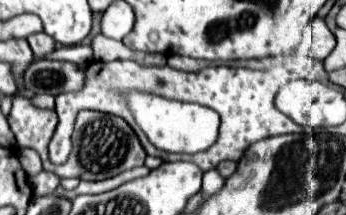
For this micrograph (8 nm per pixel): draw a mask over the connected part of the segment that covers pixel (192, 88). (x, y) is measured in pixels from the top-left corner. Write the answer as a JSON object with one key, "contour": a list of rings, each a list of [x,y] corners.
{"contour":[[[115,60],[115,62],[91,62],[85,68],[85,84],[79,92],[67,92],[67,94],[59,94],[55,98],[57,104],[57,114],[59,114],[59,124],[57,130],[53,134],[53,140],[49,144],[49,158],[55,164],[63,164],[63,160],[67,160],[69,152],[71,152],[71,132],[73,132],[73,124],[75,124],[75,116],[79,114],[79,110],[101,110],[101,112],[115,112],[119,116],[123,116],[129,126],[137,132],[143,132],[137,124],[135,118],[131,118],[131,110],[127,108],[127,102],[121,98],[121,94],[117,90],[143,90],[143,92],[151,92],[151,94],[161,94],[163,98],[169,100],[181,100],[181,102],[197,102],[201,106],[209,106],[215,108],[215,112],[221,116],[223,120],[223,128],[219,128],[219,136],[217,142],[205,150],[193,156],[193,162],[203,170],[213,170],[219,162],[223,160],[239,160],[243,156],[243,150],[247,150],[247,146],[251,146],[255,140],[267,138],[267,136],[275,136],[275,134],[289,134],[289,132],[303,132],[307,130],[305,126],[295,124],[293,120],[289,120],[285,114],[277,112],[277,108],[273,108],[273,98],[279,90],[279,86],[285,82],[285,72],[277,66],[265,72],[257,72],[257,70],[247,70],[247,68],[227,68],[227,66],[213,66],[213,68],[203,68],[199,72],[181,72],[181,70],[171,70],[169,66],[161,66],[161,68],[143,68],[131,60]]]}

